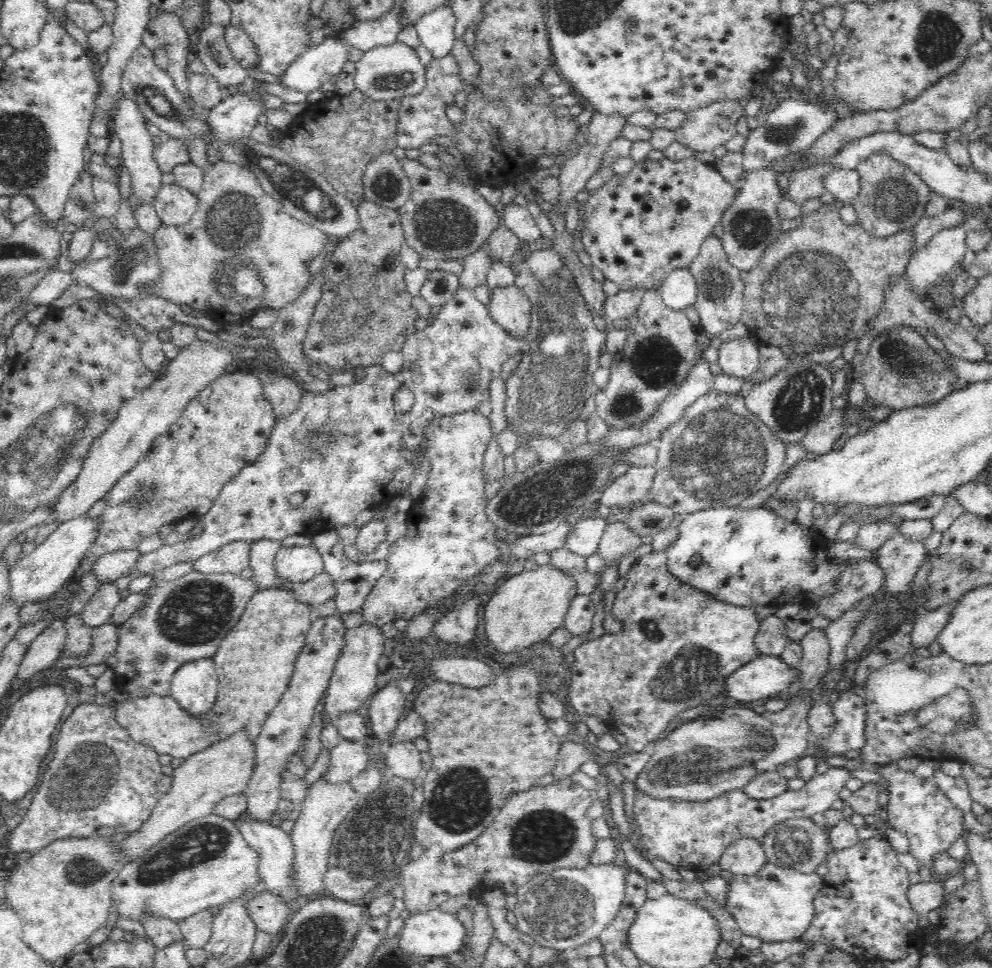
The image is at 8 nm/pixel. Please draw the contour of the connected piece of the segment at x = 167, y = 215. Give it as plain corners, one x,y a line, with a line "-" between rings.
176,183
163,184
152,202
157,215
163,224
171,226
185,226
191,222
198,208
196,194

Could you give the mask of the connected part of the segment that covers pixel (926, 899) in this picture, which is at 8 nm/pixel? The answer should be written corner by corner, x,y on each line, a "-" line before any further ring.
934,877
930,882
918,882
912,884
908,890
908,902
912,905
912,909
916,911
919,918
926,920
928,912
938,908
944,898
944,879
942,877

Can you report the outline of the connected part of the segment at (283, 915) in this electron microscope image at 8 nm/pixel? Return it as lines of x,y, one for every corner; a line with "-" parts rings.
264,890
254,895
246,904
248,916
254,921
257,929
270,934
275,938
282,933
287,923
288,913
292,905
284,902
280,896
274,896

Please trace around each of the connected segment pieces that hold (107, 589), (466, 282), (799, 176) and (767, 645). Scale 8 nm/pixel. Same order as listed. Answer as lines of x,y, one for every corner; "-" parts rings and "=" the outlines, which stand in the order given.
101,584
91,600
82,609
80,613
82,621
91,629
107,624
121,601
122,598
116,584
=
488,242
471,255
461,260
463,271
459,276
460,287
473,290
474,287
486,283
486,275
492,266
491,250
=
823,164
793,173
789,176
788,196
799,205
808,198
819,198
826,192
824,181
834,170
836,170
834,166
=
775,614
761,621
759,632
754,640
756,649
761,655
781,656
789,644
786,626

